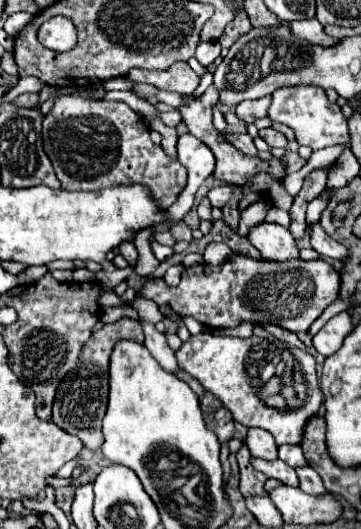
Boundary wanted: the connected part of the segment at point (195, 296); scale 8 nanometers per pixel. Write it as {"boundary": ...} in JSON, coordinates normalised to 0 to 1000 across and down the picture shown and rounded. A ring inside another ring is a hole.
{"boundary":[[[643,482],[604,505],[571,497],[532,501],[504,512],[499,539],[488,543],[465,543],[454,527],[410,527],[393,546],[404,565],[427,565],[438,577],[471,577],[482,592],[526,595],[587,622],[654,618],[670,607],[693,607],[759,611],[809,629],[853,626],[892,588],[936,565],[936,550],[942,516],[898,490],[753,497],[670,482]]]}

